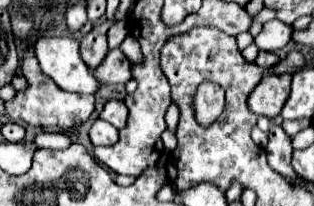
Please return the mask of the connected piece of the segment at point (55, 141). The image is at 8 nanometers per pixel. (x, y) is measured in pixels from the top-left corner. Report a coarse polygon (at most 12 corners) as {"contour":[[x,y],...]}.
{"contour":[[37,133],[39,149],[67,149],[65,133]]}

